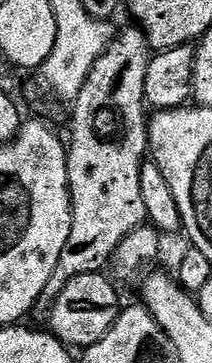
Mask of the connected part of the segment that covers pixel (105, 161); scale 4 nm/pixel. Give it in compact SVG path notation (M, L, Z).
M139 27L125 29L116 34L112 43L105 48L105 53L91 67L91 75L87 75L87 83L83 83L83 91L79 91L77 100L72 102L73 118L69 121L69 137L67 133L67 179L71 191L71 235L67 235L67 247L63 247L63 255L59 255L59 264L55 266L55 275L47 279L47 287L43 287L43 295L39 295L35 306L36 312L48 314L55 299L59 299L59 291L67 287L71 279L79 279L79 275L100 273L110 264L113 253L125 237L146 224L147 207L143 207L142 188L139 187L139 171L144 167L149 153L149 123L147 120L147 102L145 84L147 83L147 67L151 50L145 33Z

